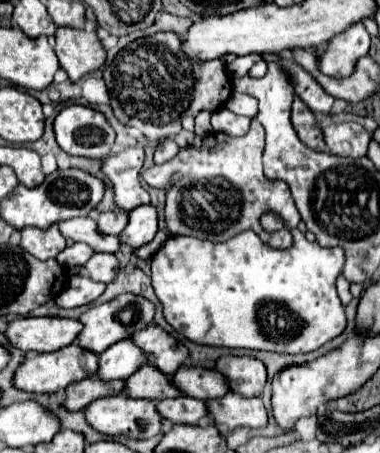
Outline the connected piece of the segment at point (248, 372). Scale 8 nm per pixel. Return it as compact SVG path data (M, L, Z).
M225 355L217 359L213 369L217 369L217 373L229 381L231 389L243 397L259 397L267 381L265 365L255 357Z

